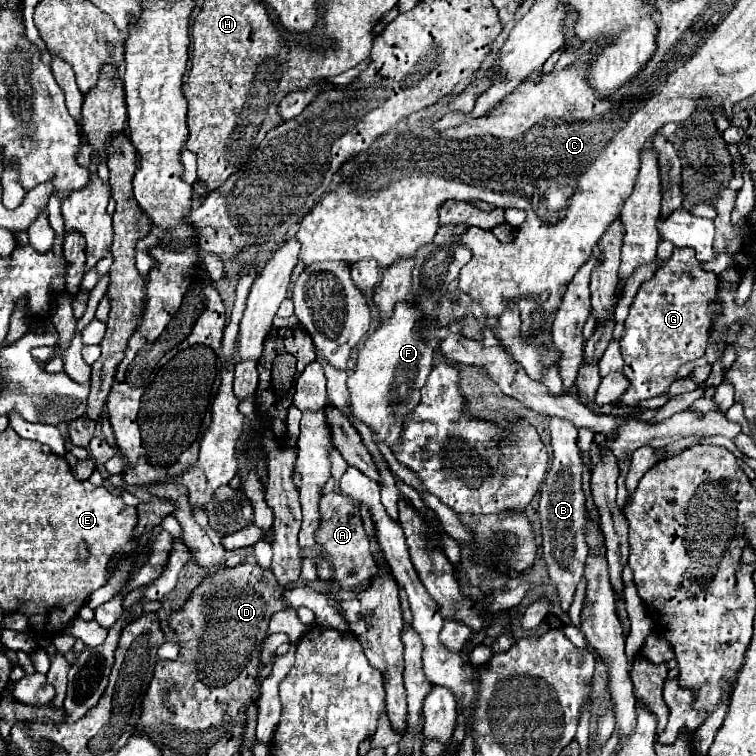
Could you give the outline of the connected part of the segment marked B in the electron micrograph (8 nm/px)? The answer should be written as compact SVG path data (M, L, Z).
M550 417L550 433L552 433L554 459L542 485L540 509L538 509L542 519L542 537L544 537L542 553L548 565L548 575L552 583L558 587L560 607L568 611L576 585L582 579L584 561L588 555L586 551L588 545L584 541L586 519L584 519L584 491L582 491L582 459L576 445L578 427L574 427L574 423L560 417Z

